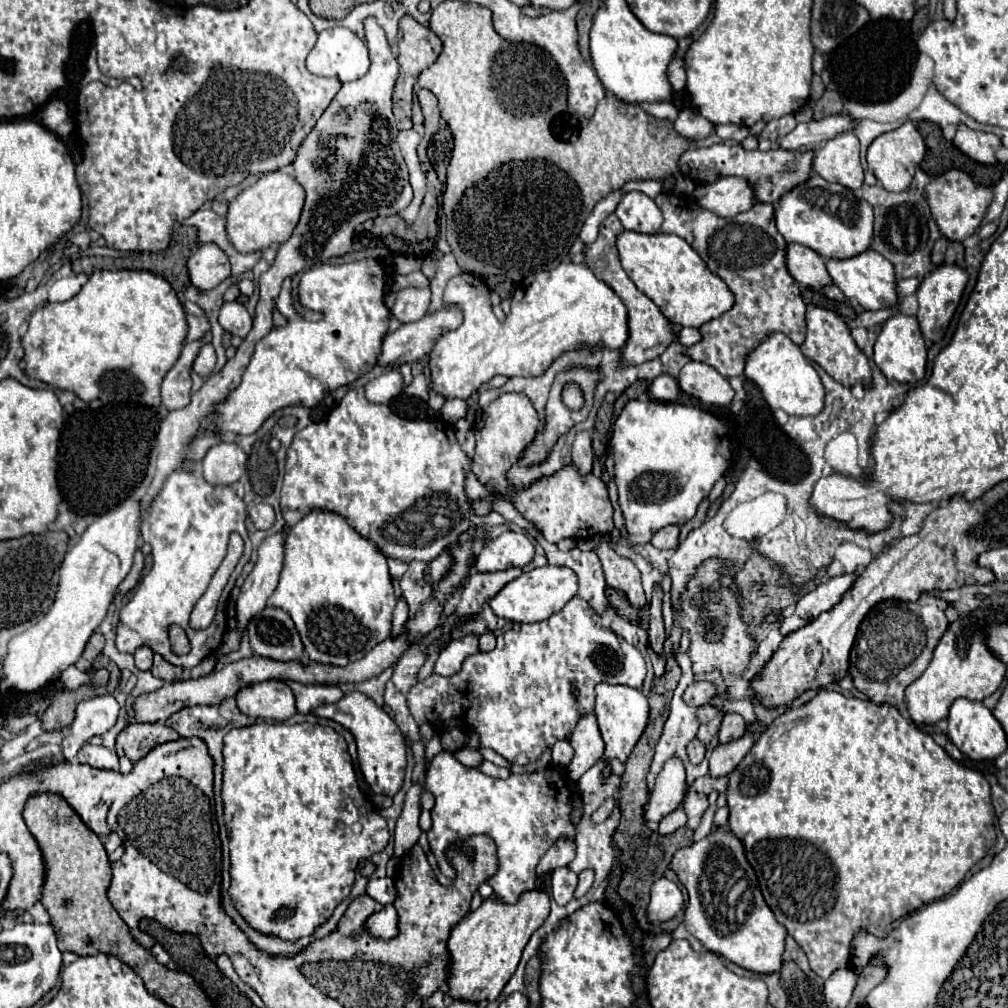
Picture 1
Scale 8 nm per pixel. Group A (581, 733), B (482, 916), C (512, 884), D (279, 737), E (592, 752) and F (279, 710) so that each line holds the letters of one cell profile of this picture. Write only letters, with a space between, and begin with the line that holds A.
A E
B
C
D
F

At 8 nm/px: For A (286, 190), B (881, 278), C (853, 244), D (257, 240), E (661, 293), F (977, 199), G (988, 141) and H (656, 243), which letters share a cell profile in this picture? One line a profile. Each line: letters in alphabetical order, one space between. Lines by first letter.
A D
B
C
E H
F
G

